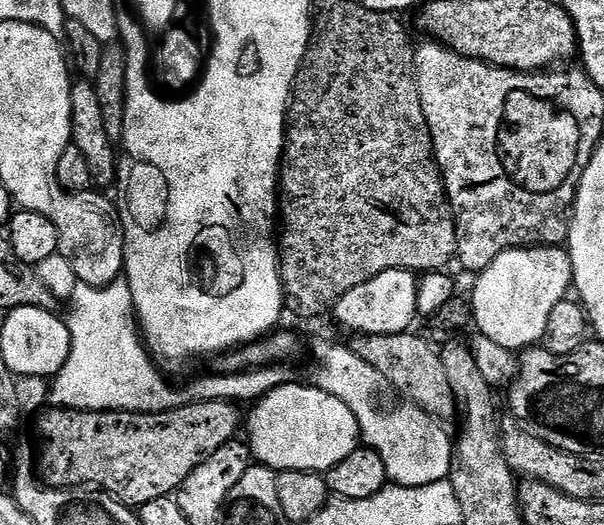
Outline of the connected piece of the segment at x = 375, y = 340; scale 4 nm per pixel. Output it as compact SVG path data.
M416 332L402 334L362 334L351 339L350 349L366 360L384 377L385 383L400 394L405 394L407 401L437 420L455 419L458 411L450 392L450 380L446 380L446 368L442 368L440 351L432 347Z

